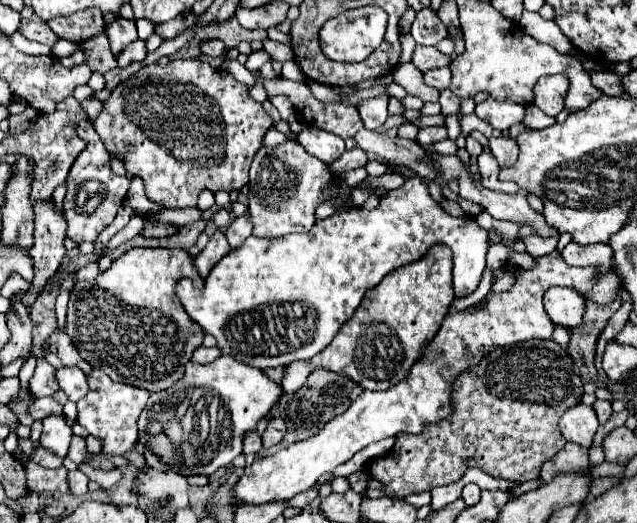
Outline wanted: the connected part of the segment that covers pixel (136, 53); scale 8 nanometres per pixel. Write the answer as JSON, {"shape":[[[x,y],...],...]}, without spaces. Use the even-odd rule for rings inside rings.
{"shape":[[[136,40],[134,44],[130,44],[122,54],[118,54],[118,66],[120,68],[124,68],[124,66],[128,66],[128,64],[132,64],[132,62],[142,62],[144,58],[146,58],[146,54],[148,54],[148,50],[146,50],[146,42],[144,40]]]}

